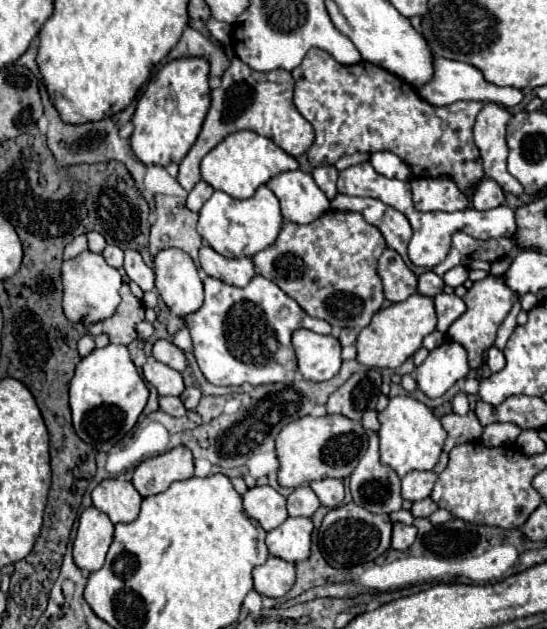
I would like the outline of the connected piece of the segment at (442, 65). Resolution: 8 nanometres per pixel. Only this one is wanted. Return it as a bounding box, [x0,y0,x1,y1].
[417,57,523,107]

